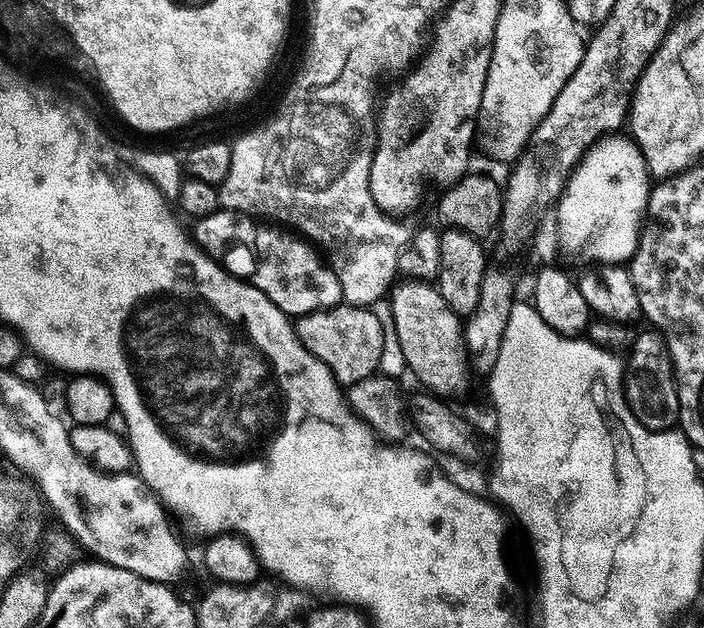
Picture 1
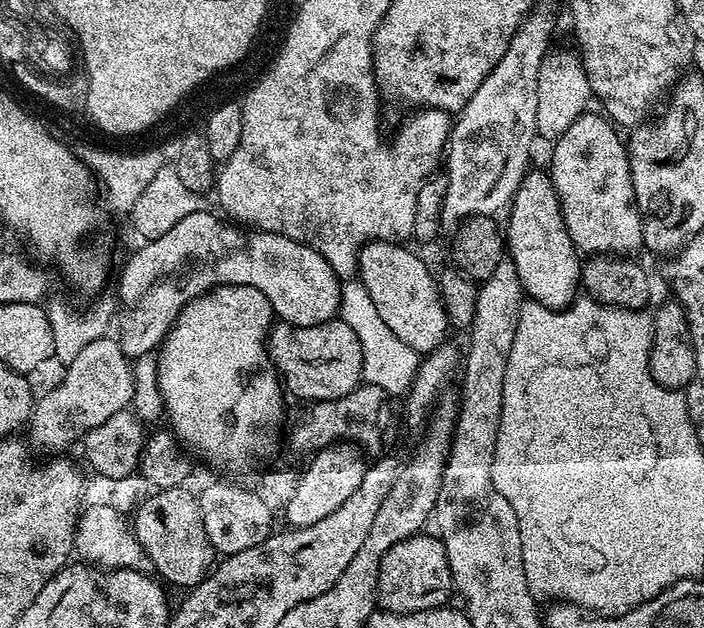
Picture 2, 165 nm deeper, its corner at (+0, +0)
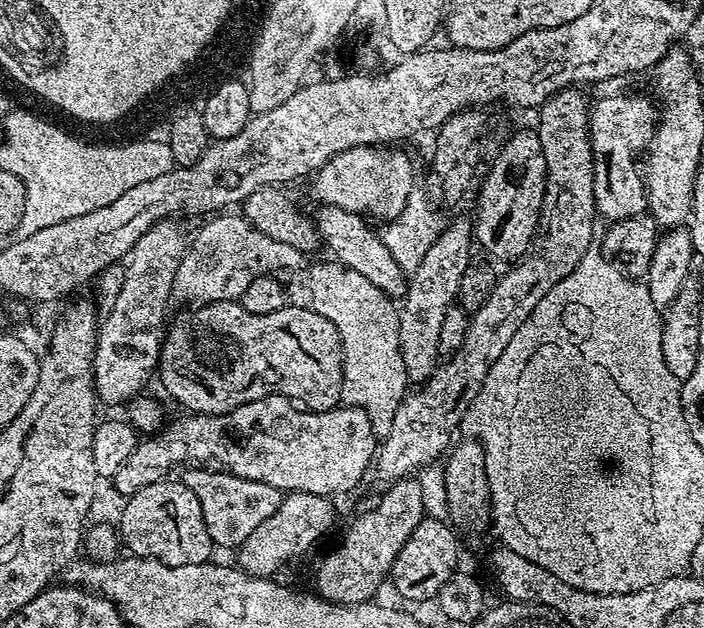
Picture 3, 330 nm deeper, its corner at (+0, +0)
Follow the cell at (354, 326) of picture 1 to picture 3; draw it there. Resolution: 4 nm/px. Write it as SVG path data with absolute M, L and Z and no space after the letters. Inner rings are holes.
M215 300L209 304L200 304L197 309L197 312L190 313L188 317L178 317L173 324L171 321L166 330L166 337L160 346L160 363L158 365L160 384L184 407L184 410L202 416L226 414L231 412L232 409L253 400L254 391L252 392L252 384L260 383L264 383L268 390L271 390L275 395L286 396L297 405L313 412L325 412L337 407L341 403L340 391L344 385L344 350L340 347L340 335L334 326L334 322L322 318L322 314L318 314L311 306L304 306L304 308L285 306L273 312L251 312L244 308L243 303L235 300Z

